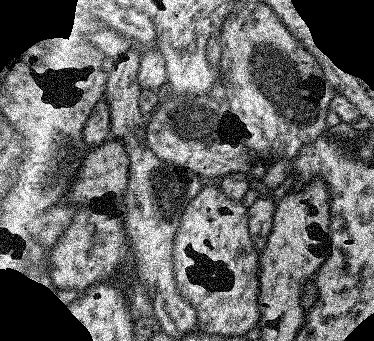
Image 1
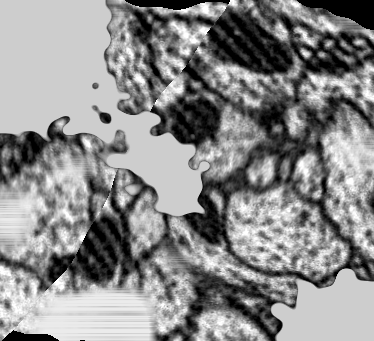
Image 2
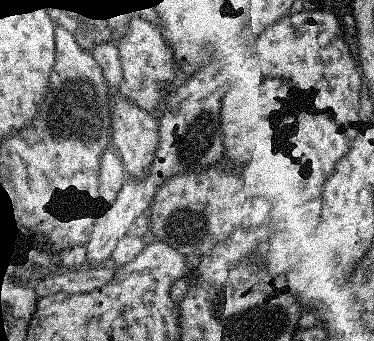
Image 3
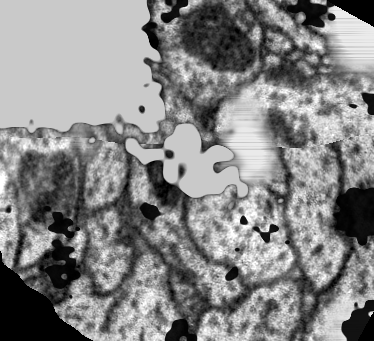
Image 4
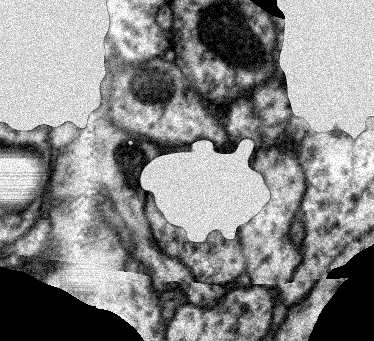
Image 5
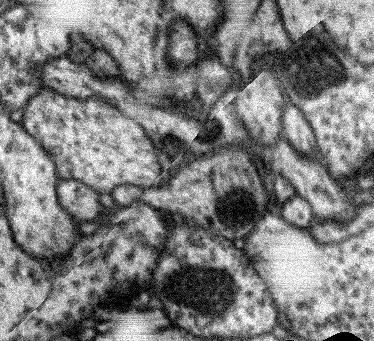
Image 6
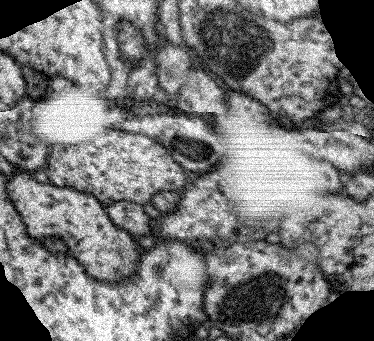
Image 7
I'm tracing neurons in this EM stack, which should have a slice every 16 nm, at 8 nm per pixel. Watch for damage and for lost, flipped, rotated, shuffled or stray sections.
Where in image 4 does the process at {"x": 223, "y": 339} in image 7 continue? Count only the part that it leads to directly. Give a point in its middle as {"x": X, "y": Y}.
{"x": 276, "y": 41}

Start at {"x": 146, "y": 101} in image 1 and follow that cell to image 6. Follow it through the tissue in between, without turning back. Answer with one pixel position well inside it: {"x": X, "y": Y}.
{"x": 283, "y": 190}

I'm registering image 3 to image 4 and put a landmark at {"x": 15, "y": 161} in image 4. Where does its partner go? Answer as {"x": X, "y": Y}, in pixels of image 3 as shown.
{"x": 40, "y": 128}

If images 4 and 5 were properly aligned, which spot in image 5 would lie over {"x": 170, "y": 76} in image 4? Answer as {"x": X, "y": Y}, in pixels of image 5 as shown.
{"x": 183, "y": 68}

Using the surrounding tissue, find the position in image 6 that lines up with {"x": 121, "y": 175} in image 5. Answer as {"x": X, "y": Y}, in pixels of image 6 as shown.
{"x": 179, "y": 137}

